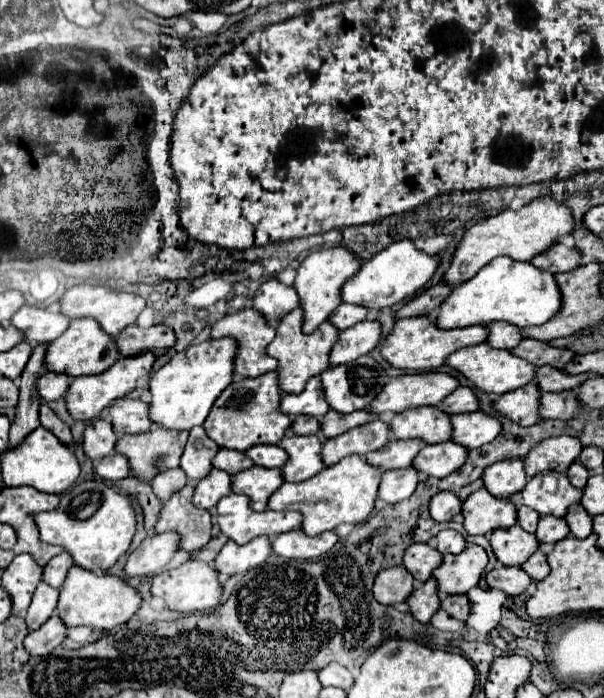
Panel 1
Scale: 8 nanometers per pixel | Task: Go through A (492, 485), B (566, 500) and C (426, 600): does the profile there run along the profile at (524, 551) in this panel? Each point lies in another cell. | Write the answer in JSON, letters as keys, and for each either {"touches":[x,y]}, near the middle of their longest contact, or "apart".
{"A":"apart","B":"apart","C":"apart"}

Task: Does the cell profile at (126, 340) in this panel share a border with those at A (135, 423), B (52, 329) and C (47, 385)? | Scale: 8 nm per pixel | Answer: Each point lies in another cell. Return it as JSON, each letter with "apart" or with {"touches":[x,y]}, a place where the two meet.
{"A":"apart","B":"apart","C":"apart"}

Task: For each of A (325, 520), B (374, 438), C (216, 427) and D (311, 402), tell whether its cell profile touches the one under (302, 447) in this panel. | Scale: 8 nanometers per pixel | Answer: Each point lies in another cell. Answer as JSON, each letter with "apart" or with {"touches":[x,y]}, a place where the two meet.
{"A":{"touches":[305,479]},"B":{"touches":[320,455]},"C":{"touches":[282,437]},"D":"apart"}

